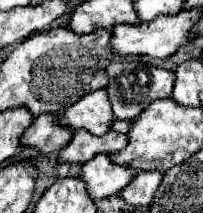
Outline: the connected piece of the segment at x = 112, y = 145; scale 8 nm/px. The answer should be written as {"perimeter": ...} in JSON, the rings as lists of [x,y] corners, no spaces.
{"perimeter":[[[76,129],[66,149],[58,153],[58,163],[84,163],[100,153],[112,153],[124,149],[128,137],[122,133],[108,131],[102,137],[92,137],[92,133],[84,133],[84,129]]]}

